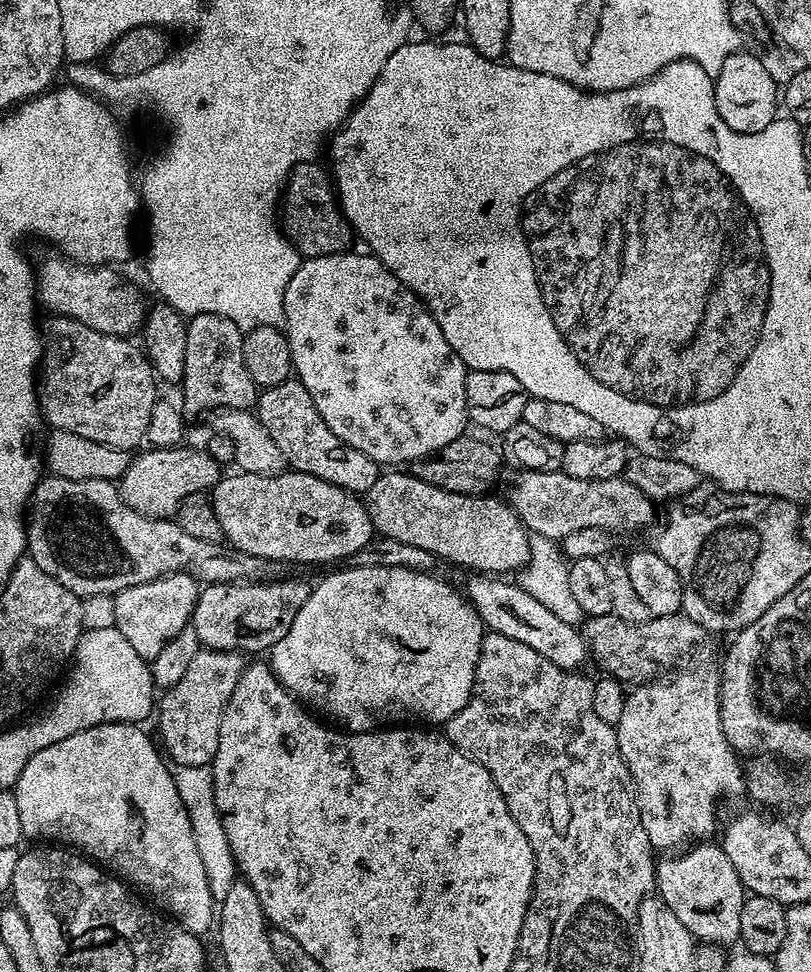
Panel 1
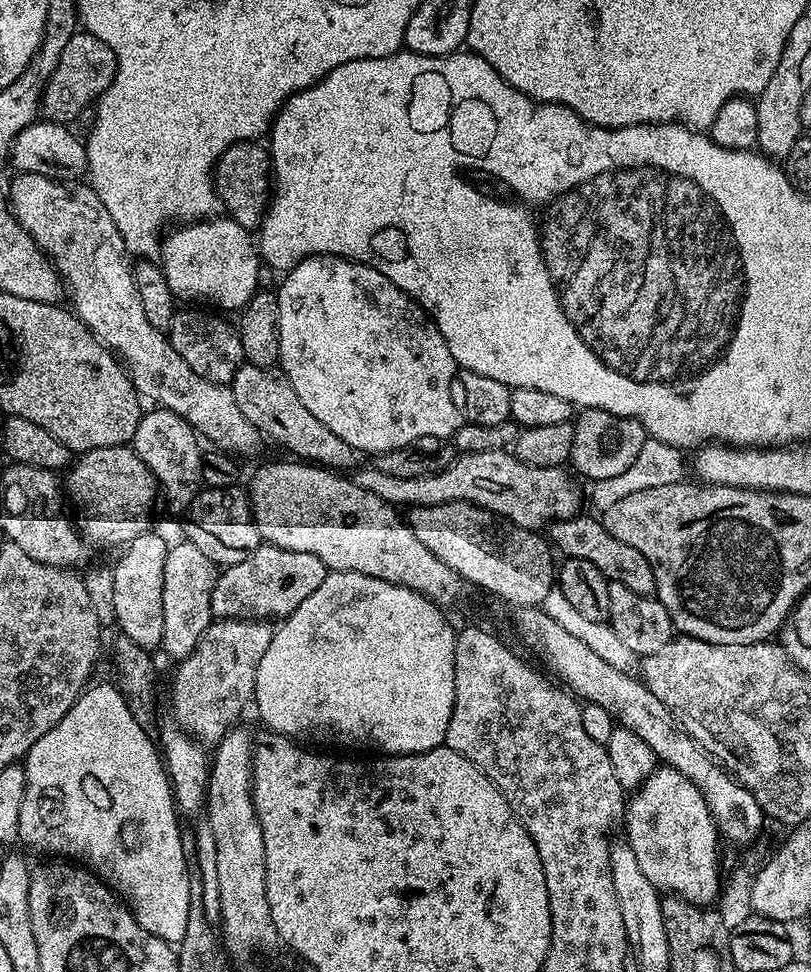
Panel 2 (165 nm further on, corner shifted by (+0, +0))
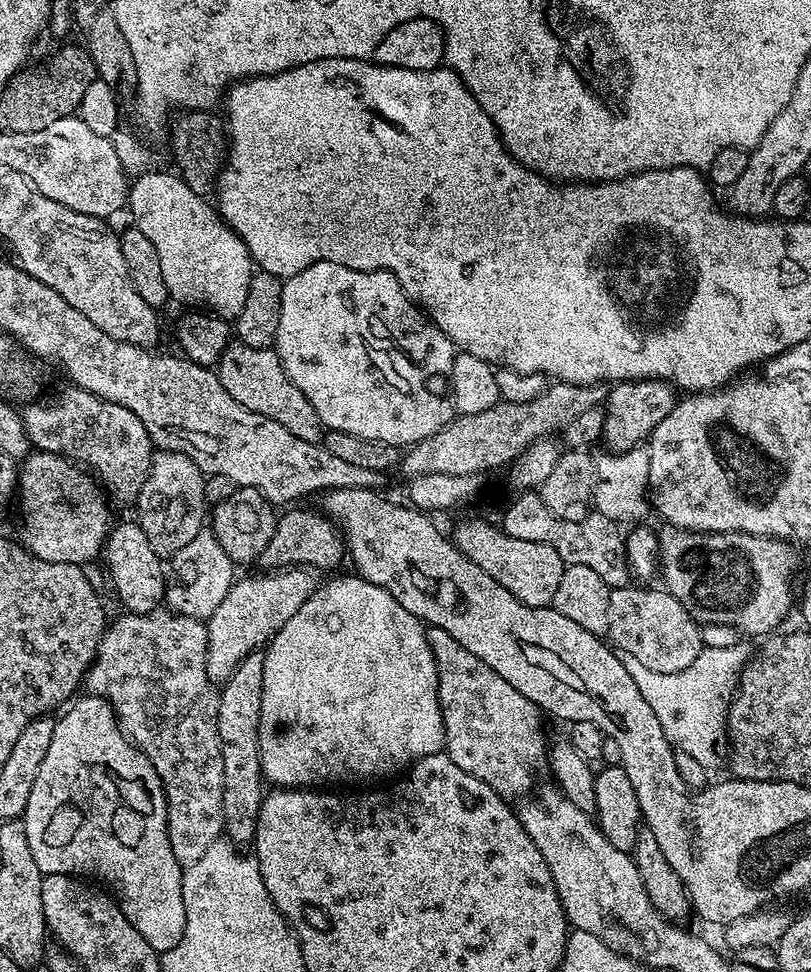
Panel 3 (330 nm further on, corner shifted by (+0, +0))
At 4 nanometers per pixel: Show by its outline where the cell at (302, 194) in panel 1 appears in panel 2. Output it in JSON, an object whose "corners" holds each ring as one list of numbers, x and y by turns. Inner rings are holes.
{"corners":[[243,140,231,144,220,155,216,163,214,179,216,181,216,195,223,211,239,226,249,230,259,229,264,221,270,203,270,177,272,176,272,158,267,147,264,148,256,140]]}

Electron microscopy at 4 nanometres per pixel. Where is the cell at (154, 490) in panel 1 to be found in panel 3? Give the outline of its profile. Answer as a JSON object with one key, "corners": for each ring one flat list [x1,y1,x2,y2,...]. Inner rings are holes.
{"corners":[[29,451,18,468,19,543,46,562,91,564,106,548,110,531,107,503,96,477,79,463,53,452]]}

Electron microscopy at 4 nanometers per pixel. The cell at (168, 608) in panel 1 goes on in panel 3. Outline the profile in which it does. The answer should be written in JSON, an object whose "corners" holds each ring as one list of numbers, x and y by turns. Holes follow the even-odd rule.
{"corners":[[139,523,120,524,111,529,106,541,106,572,110,577,110,588,116,591,125,613,152,612,161,607,164,599,166,568,162,557,154,554,154,546,150,546,150,538,140,529]]}

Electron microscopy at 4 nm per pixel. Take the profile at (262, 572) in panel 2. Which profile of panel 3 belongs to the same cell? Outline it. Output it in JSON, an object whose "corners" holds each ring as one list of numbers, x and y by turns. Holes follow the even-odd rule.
{"corners":[[292,506,277,515,274,538,266,542,266,550,258,561,261,569,311,568,323,573,338,567,343,560,345,563,346,545,340,529,319,511,311,512,308,508,300,507,304,506]]}

